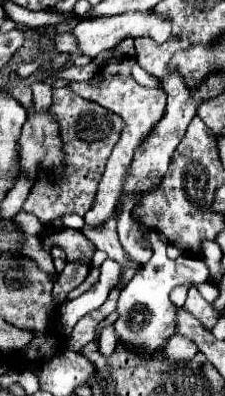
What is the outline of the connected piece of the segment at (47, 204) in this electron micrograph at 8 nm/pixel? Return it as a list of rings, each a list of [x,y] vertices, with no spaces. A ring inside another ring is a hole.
[[[65,87],[53,91],[53,105],[51,111],[57,115],[61,123],[61,135],[65,141],[65,177],[61,183],[49,183],[49,179],[43,175],[31,189],[29,197],[23,203],[23,211],[33,213],[43,223],[55,221],[63,215],[77,213],[79,217],[85,217],[85,213],[91,209],[97,185],[101,181],[101,175],[105,171],[105,163],[113,151],[113,145],[119,141],[123,131],[123,119],[99,107],[93,101],[87,101],[83,97],[77,97],[75,93],[67,91]]]

